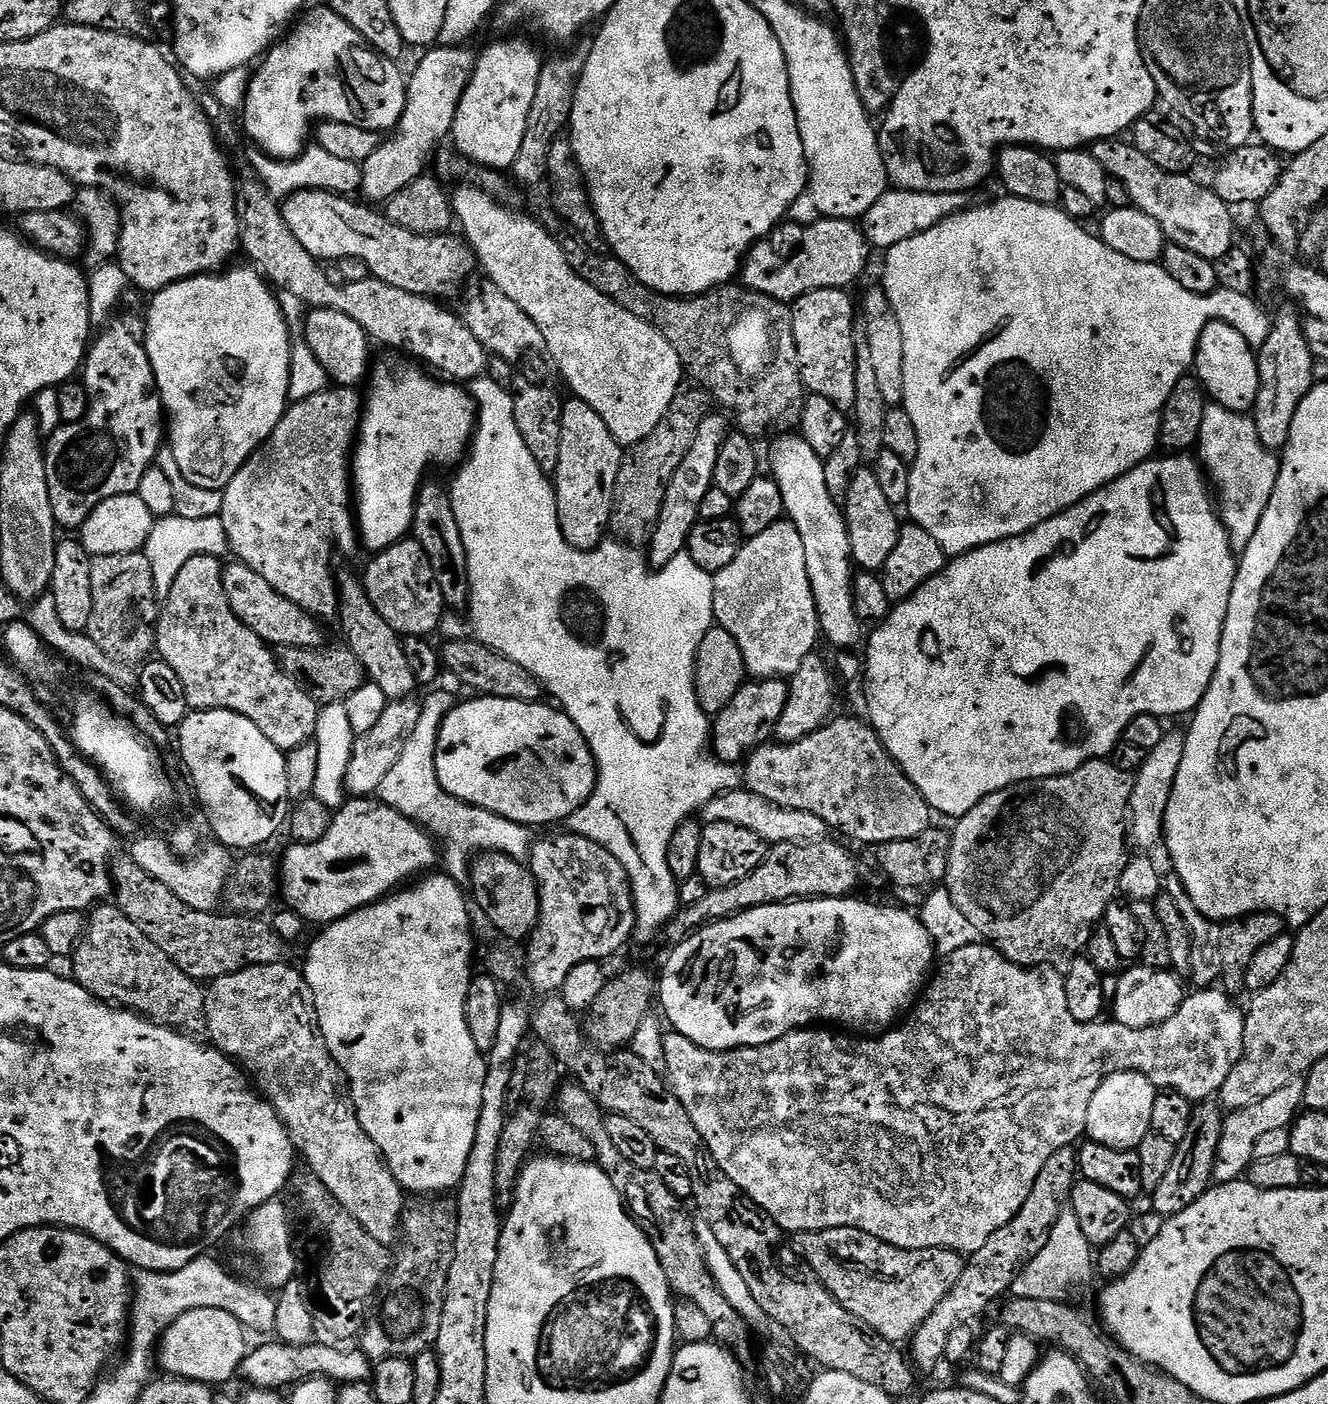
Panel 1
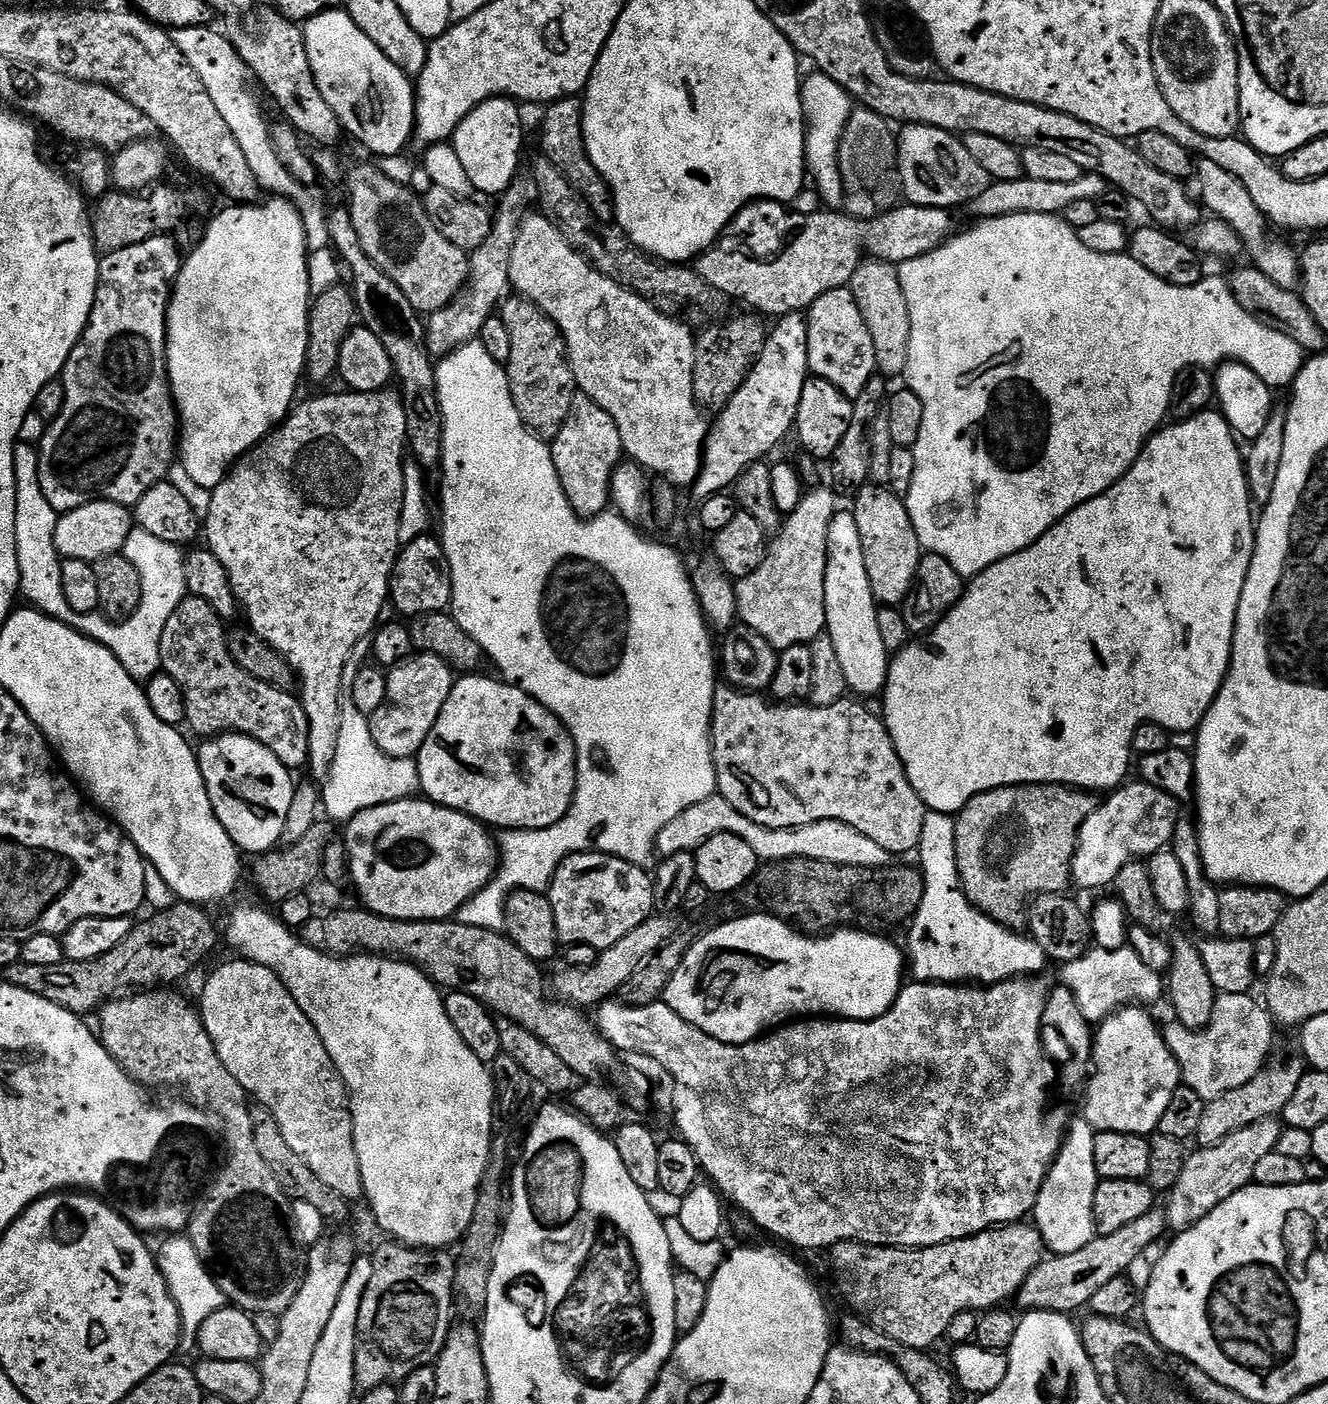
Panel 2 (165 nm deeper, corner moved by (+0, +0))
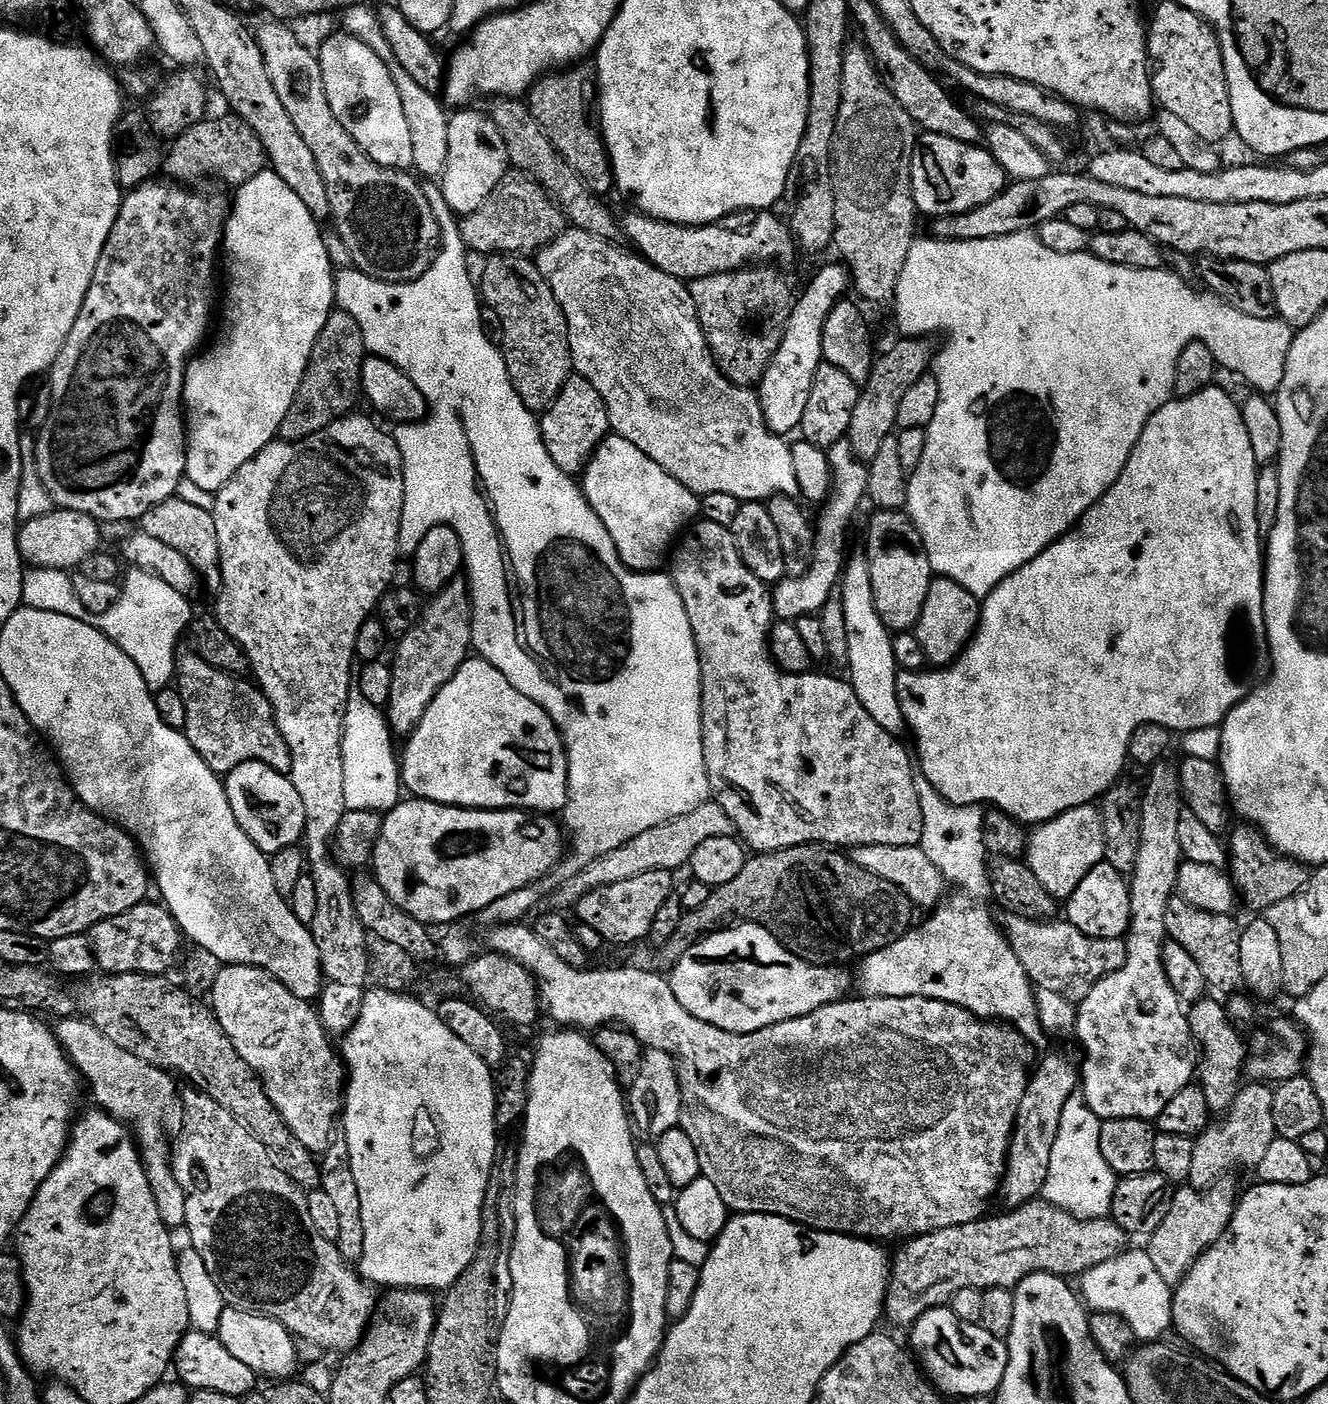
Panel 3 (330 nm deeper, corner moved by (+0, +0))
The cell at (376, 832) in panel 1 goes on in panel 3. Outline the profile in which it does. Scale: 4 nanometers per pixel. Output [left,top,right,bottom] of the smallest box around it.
[370,798,566,926]

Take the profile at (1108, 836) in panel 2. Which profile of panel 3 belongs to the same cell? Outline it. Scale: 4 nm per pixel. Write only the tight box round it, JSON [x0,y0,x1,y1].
[1026,806,1105,902]

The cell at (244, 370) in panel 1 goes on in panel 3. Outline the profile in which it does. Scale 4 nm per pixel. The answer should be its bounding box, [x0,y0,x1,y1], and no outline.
[184,170,336,493]

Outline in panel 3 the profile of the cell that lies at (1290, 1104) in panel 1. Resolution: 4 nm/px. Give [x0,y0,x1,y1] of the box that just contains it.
[1146,1178,1238,1286]

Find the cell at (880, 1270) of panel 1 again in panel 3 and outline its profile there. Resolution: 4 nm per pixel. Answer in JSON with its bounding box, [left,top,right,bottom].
[883,1198,1130,1330]

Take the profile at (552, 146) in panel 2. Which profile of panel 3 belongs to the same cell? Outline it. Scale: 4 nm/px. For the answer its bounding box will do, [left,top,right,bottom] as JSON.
[526,66,616,197]

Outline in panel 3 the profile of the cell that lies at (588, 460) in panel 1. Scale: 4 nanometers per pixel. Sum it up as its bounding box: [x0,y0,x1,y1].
[539,374,612,478]

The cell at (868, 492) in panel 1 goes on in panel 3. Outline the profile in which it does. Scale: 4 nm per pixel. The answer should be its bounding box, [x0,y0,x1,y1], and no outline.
[866,510,934,632]

